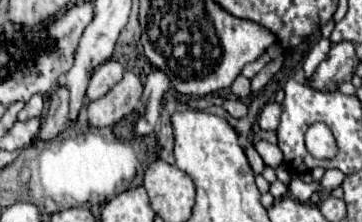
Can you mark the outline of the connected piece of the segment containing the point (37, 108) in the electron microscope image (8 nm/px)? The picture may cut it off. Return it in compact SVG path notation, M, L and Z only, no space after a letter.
M33 95L25 107L19 111L19 121L27 121L27 119L33 119L33 117L41 117L43 113L43 97L41 95Z

